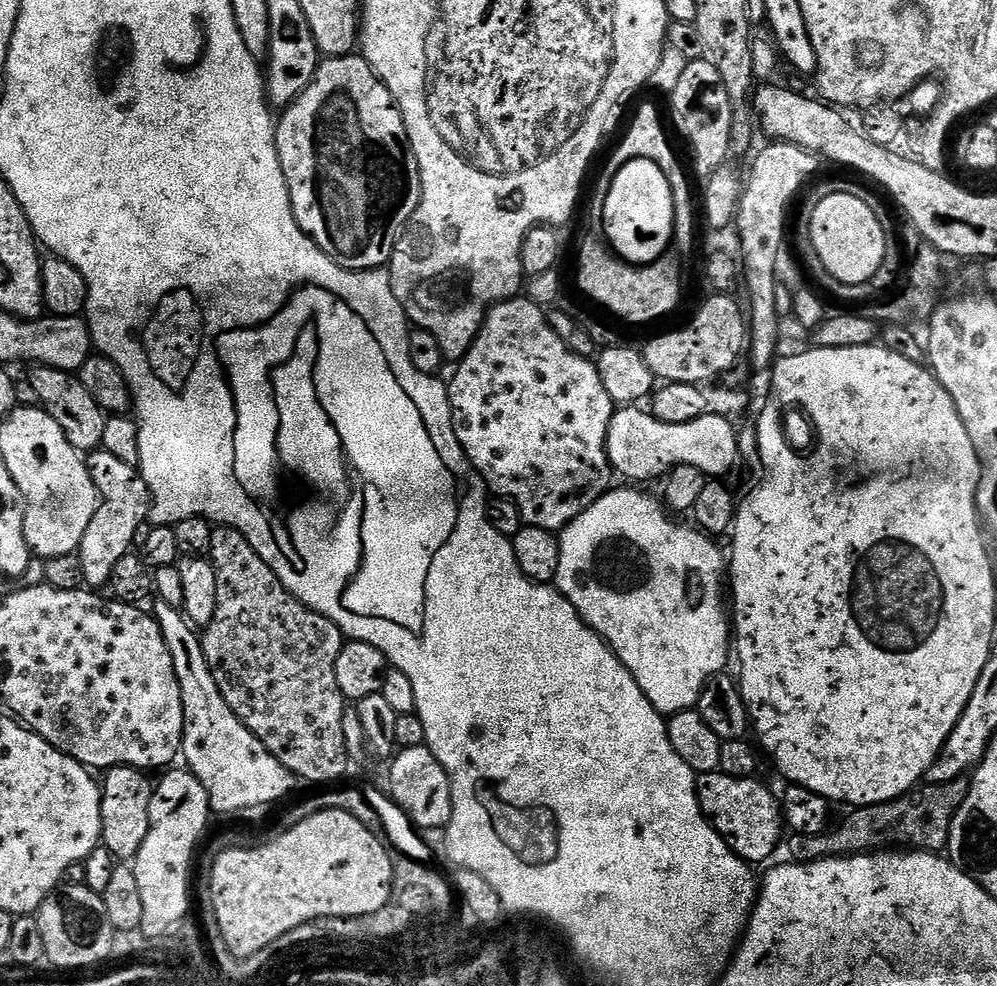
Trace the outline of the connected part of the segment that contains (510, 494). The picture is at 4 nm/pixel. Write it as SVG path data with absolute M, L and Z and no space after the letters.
M513 298L503 300L501 304L493 304L487 309L484 325L481 326L475 342L470 350L455 365L456 373L448 384L448 401L452 407L452 425L459 451L463 452L469 465L475 468L482 477L489 493L505 500L513 500L518 506L520 517L530 528L541 528L547 532L559 533L578 514L582 514L588 507L609 491L608 476L610 465L608 462L608 427L612 421L614 405L610 394L606 394L606 386L602 386L602 378L598 374L595 363L587 356L580 356L554 334L548 325L548 318L543 307L535 304L529 298Z

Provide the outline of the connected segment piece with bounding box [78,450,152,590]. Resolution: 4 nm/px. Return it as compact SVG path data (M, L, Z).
M103 450L91 453L86 463L92 469L98 503L94 518L90 518L90 526L86 526L86 534L82 534L78 555L85 585L89 589L100 590L111 581L118 561L133 551L134 534L137 527L148 520L152 495L148 493L137 465L121 462L119 458L114 458L114 454Z

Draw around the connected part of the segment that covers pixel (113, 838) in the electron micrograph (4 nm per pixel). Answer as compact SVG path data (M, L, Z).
M110 768L107 769L105 780L102 780L100 801L102 802L102 830L100 839L103 847L110 850L110 854L120 862L135 861L138 850L142 850L142 842L146 842L146 834L150 830L150 802L154 791L153 781L147 780L145 773L138 768Z

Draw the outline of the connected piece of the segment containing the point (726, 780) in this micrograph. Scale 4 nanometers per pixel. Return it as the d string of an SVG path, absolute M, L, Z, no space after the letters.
M718 770L697 775L696 793L704 816L712 823L712 829L726 841L734 854L738 854L738 858L753 866L769 863L767 860L775 854L779 844L781 847L786 832L777 793L775 796L760 778L730 778Z

